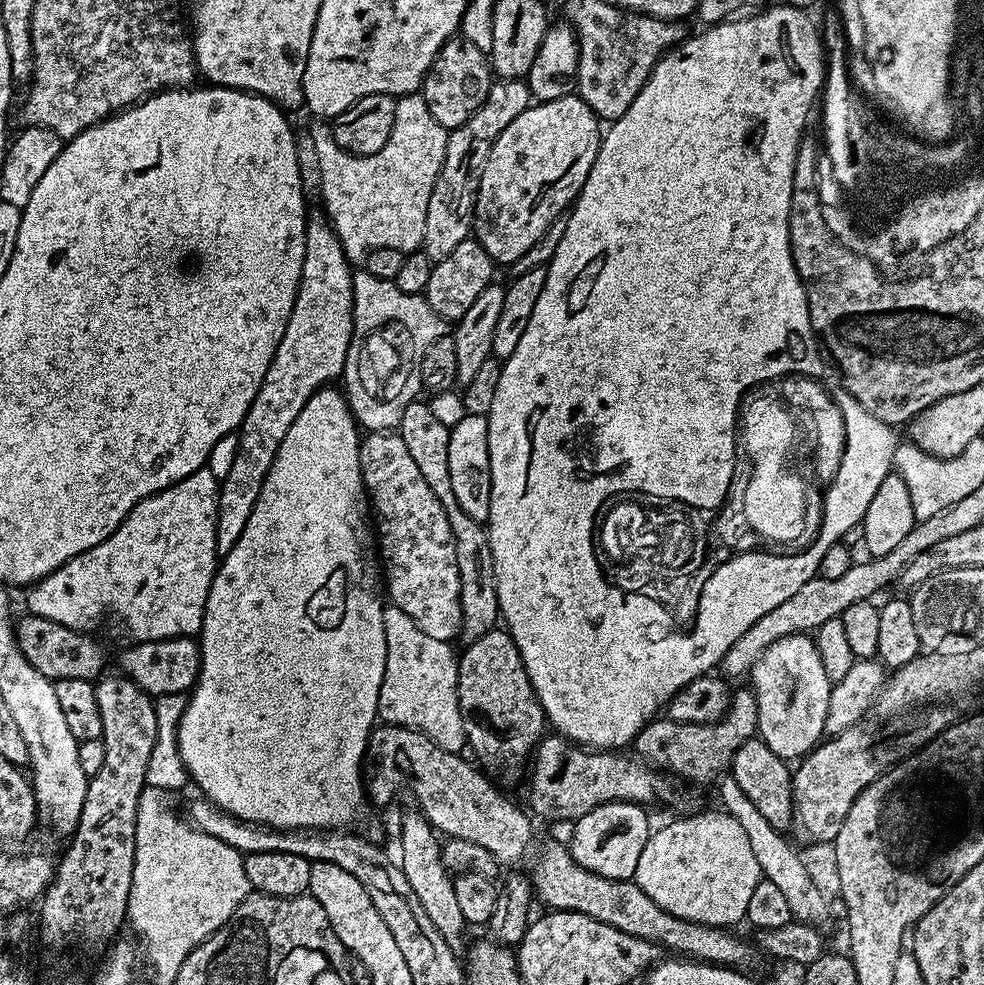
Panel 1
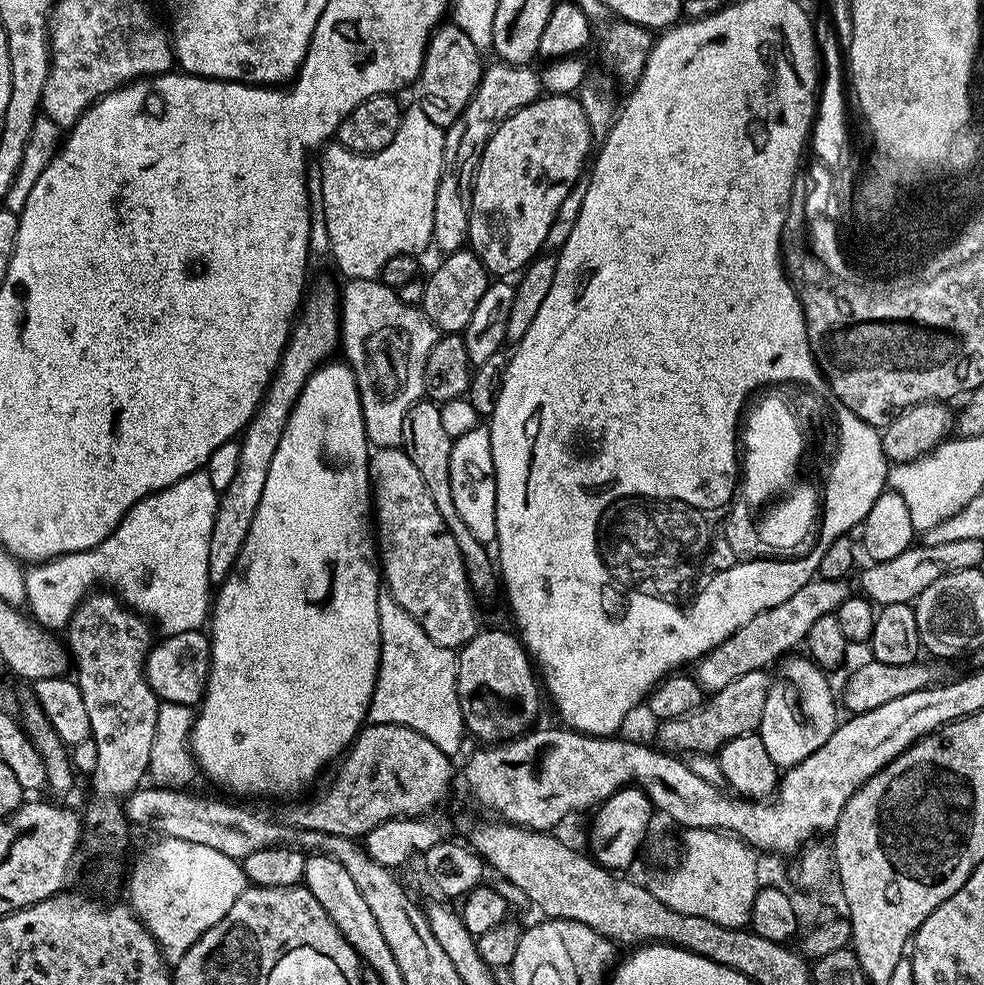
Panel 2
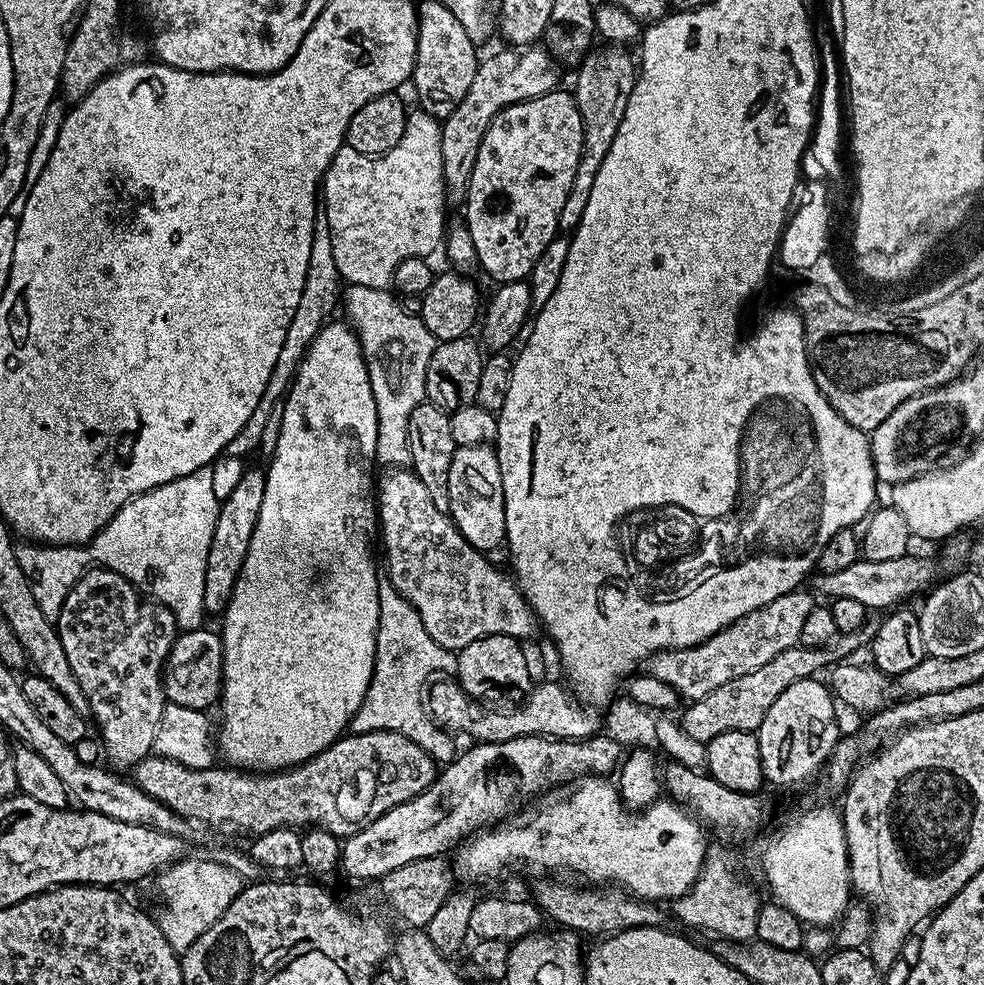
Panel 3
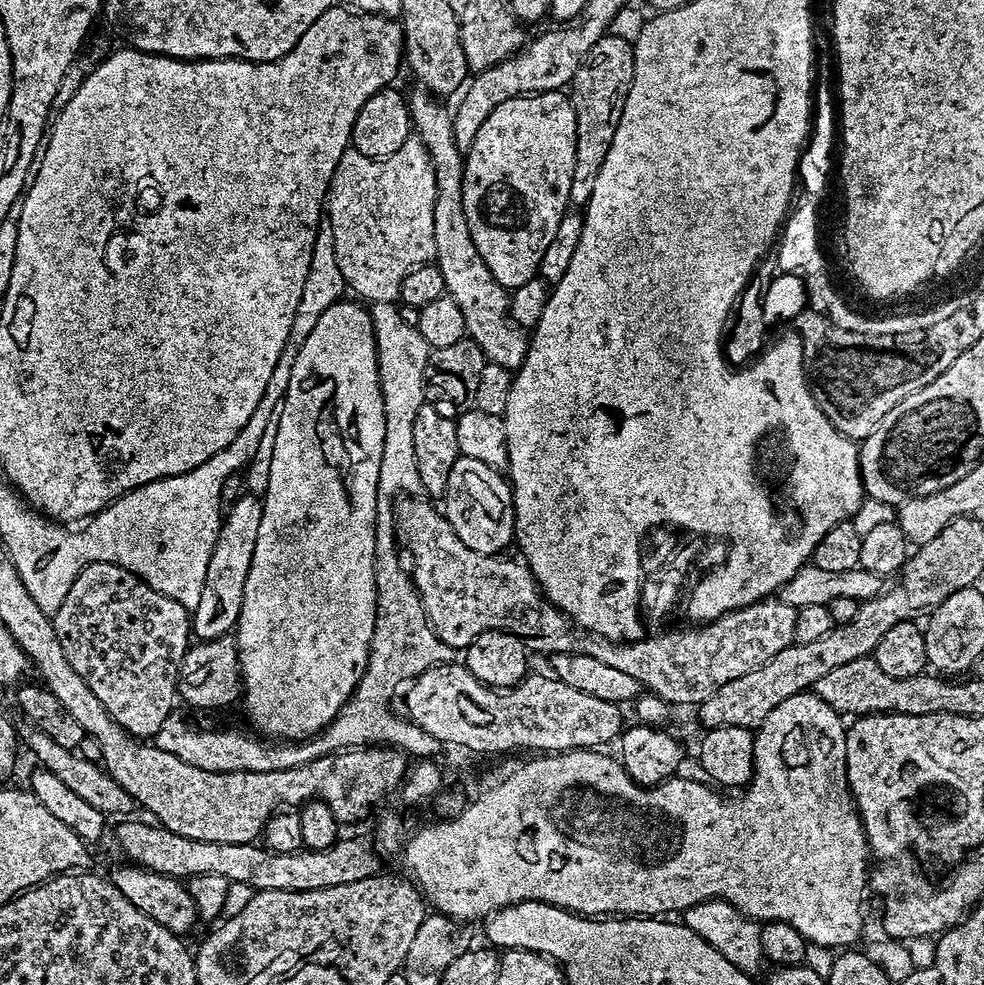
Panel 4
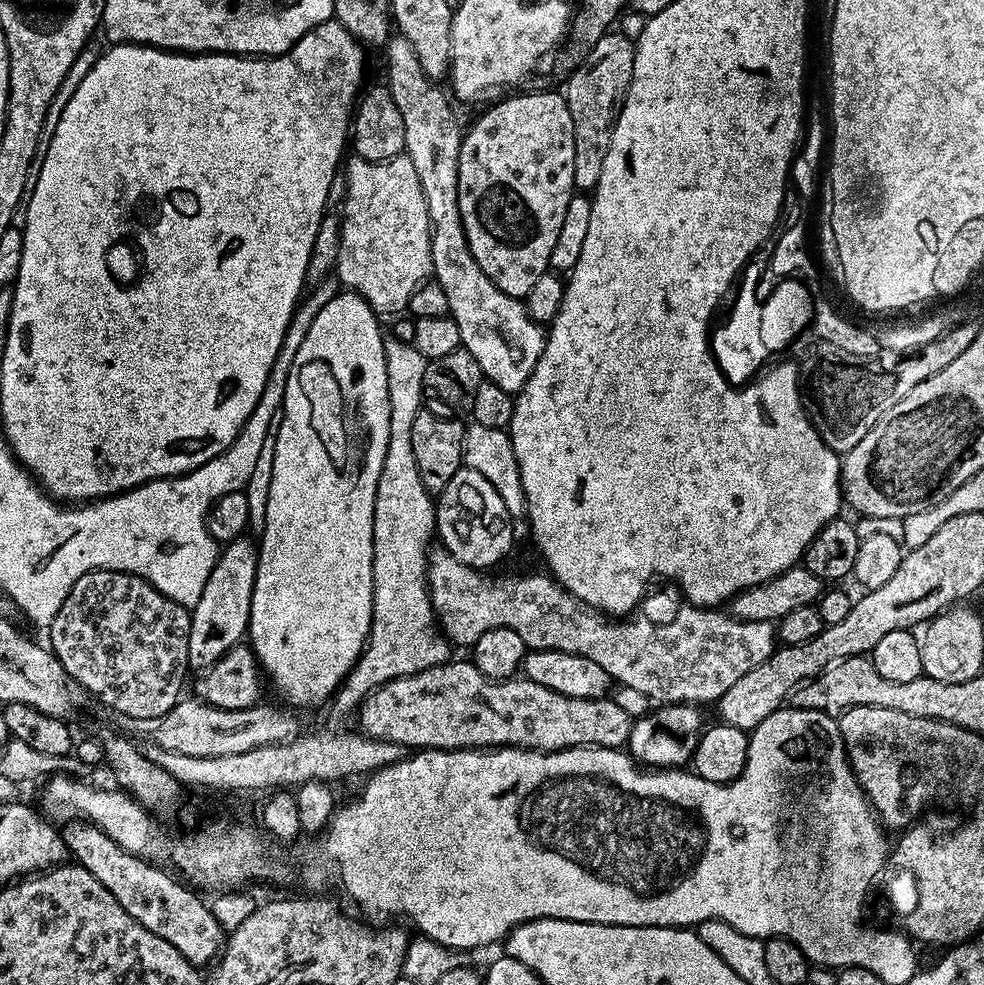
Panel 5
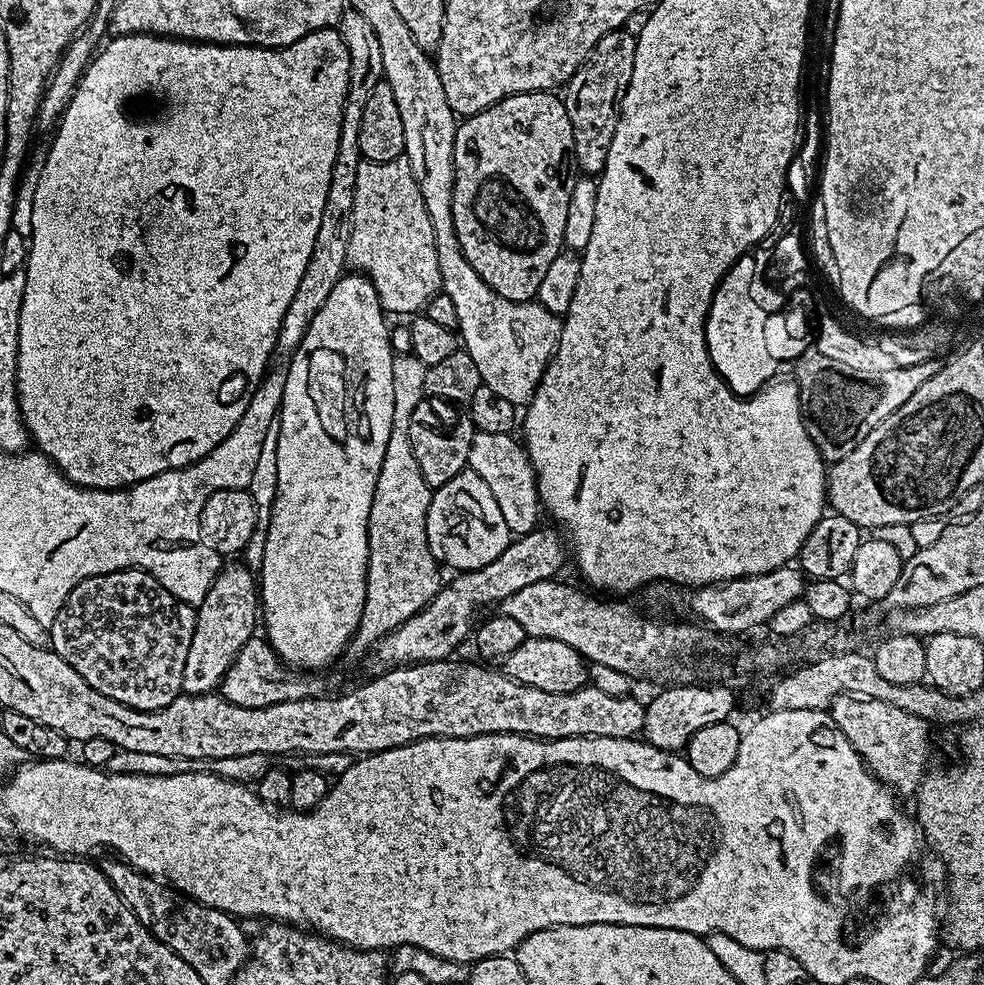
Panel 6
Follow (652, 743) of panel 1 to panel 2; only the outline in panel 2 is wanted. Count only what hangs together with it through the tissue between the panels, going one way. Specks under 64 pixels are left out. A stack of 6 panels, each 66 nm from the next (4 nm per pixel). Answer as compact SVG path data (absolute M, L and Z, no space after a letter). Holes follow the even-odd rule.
M764 670L742 674L742 678L722 686L722 690L711 693L695 712L673 720L659 721L656 732L659 747L673 754L716 754L726 742L739 736L753 735L762 722L762 710L766 710L766 694L770 687L768 674Z

